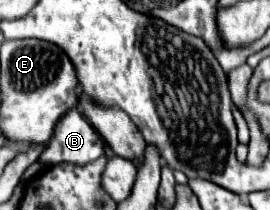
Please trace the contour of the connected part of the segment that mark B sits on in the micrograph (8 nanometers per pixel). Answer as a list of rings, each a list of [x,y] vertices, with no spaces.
[[[72,108],[56,124],[54,136],[40,152],[38,162],[44,166],[60,162],[88,164],[102,154],[104,154],[104,144],[100,134],[88,124],[88,120],[84,120],[78,108]]]

